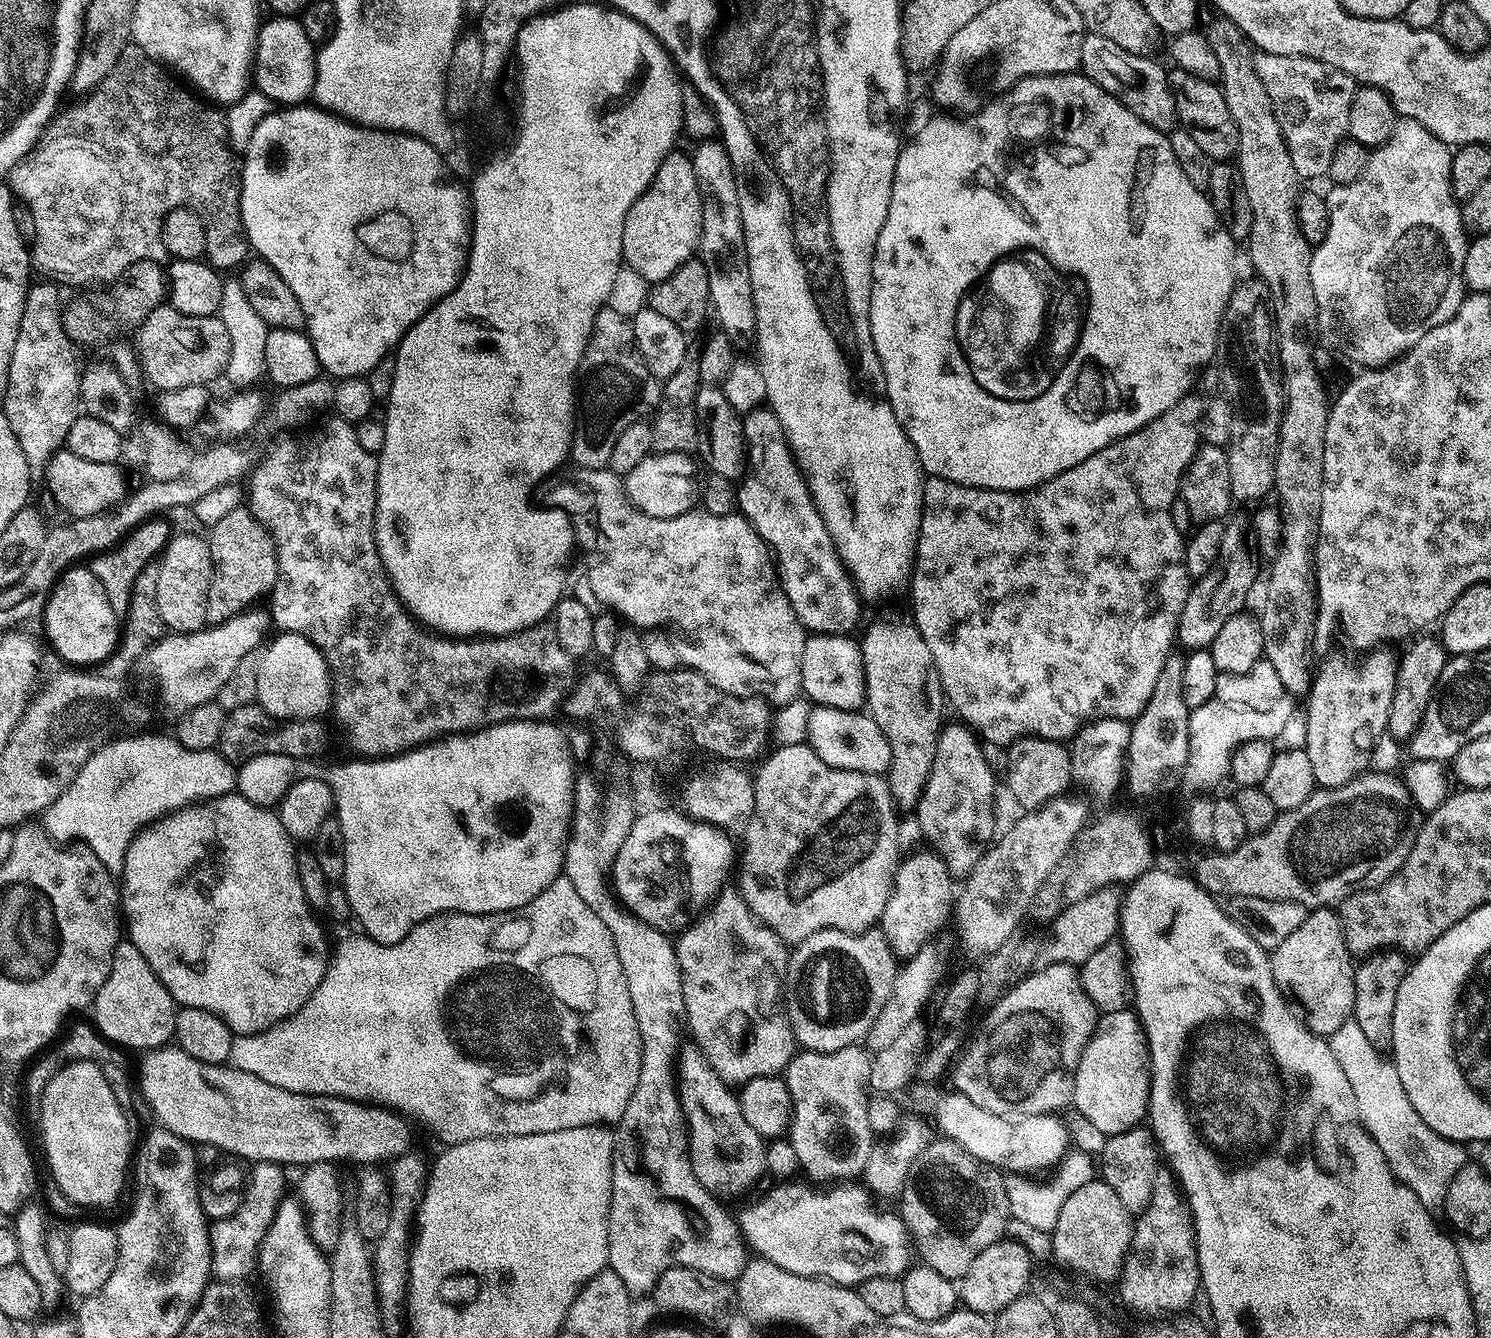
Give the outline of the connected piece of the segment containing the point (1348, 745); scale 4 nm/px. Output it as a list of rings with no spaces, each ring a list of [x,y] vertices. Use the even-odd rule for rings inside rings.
[[[1372,650],[1357,664],[1351,664],[1340,656],[1332,656],[1324,665],[1319,665],[1315,673],[1312,688],[1306,694],[1308,700],[1308,721],[1304,724],[1302,746],[1310,754],[1310,767],[1314,769],[1314,778],[1322,788],[1337,788],[1361,775],[1369,767],[1368,759],[1378,737],[1388,727],[1390,702],[1394,698],[1394,682],[1398,667],[1397,657],[1388,652]]]

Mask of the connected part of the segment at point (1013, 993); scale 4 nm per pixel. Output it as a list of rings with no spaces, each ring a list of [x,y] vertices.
[[[1045,963],[1041,972],[1033,971],[1024,976],[1023,979],[1007,989],[1004,996],[988,1012],[988,1017],[984,1020],[984,1025],[980,1028],[980,1033],[973,1038],[963,1049],[962,1055],[955,1061],[954,1071],[956,1070],[955,1091],[961,1092],[974,1106],[982,1106],[982,1110],[990,1110],[990,1114],[999,1116],[1011,1116],[1013,1118],[1023,1118],[1025,1116],[1047,1116],[1059,1113],[1059,1108],[1069,1107],[1072,1104],[1072,1091],[1074,1090],[1074,1078],[1076,1077],[1076,1067],[1082,1058],[1082,1050],[1090,1042],[1090,1038],[1096,1032],[1096,1021],[1098,1019],[1098,1009],[1090,1002],[1086,990],[1080,984],[1080,973],[1070,964],[1050,964]]]

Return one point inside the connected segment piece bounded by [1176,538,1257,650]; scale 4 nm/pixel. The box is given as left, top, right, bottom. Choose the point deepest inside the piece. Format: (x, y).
(1214, 598)

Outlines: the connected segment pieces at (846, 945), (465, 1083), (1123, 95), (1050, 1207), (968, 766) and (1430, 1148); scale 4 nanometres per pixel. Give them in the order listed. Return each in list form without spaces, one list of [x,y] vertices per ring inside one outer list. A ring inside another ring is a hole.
[[[827,928],[795,945],[788,957],[788,970],[782,976],[782,996],[797,1045],[810,1052],[833,1052],[863,1041],[893,989],[897,971],[898,957],[878,930],[843,932]]]
[[[561,874],[548,889],[542,894],[538,894],[538,898],[530,901],[525,908],[516,908],[512,912],[491,912],[485,916],[475,916],[465,912],[446,912],[439,916],[432,916],[429,920],[423,920],[418,926],[414,926],[414,930],[410,930],[410,934],[406,934],[406,938],[402,938],[402,942],[397,944],[379,944],[363,934],[346,937],[337,948],[335,945],[328,962],[328,969],[324,972],[322,982],[318,982],[314,994],[310,994],[308,1001],[293,1016],[287,1016],[285,1020],[275,1024],[272,1028],[267,1028],[265,1032],[256,1032],[252,1036],[233,1035],[230,1046],[230,1064],[233,1068],[262,1078],[262,1082],[270,1082],[270,1086],[282,1086],[282,1090],[301,1092],[311,1096],[343,1096],[345,1100],[359,1100],[365,1104],[390,1108],[393,1112],[401,1113],[413,1121],[415,1121],[414,1119],[421,1120],[441,1140],[441,1145],[447,1146],[487,1136],[546,1134],[554,1130],[570,1130],[591,1124],[615,1126],[622,1118],[622,1114],[626,1114],[626,1102],[630,1102],[630,1094],[634,1094],[634,1086],[638,1086],[638,1074],[642,1066],[642,1046],[638,1034],[638,1022],[634,1018],[634,1006],[630,1002],[630,990],[626,990],[626,974],[622,970],[622,962],[618,962],[618,950],[614,950],[614,938],[610,938],[610,930],[606,930],[602,918],[598,918],[598,914],[594,914],[594,910],[590,910],[590,906],[586,906],[586,902],[582,902],[582,898],[578,898],[574,886],[570,886],[570,878]],[[460,984],[464,984],[464,986],[466,984],[472,984],[472,986],[482,984],[482,988],[478,988],[482,992],[460,992]]]
[[[1088,32],[1082,42],[1079,71],[1089,76],[1102,90],[1124,103],[1142,122],[1146,122],[1154,130],[1168,134],[1177,127],[1178,117],[1175,110],[1175,94],[1169,84],[1169,69],[1155,64],[1155,59],[1146,56],[1135,56],[1122,46],[1110,42],[1110,38],[1102,38],[1102,34]]]
[[[1070,1148],[1063,1158],[1058,1162],[1050,1180],[1044,1182],[1036,1181],[1036,1178],[1028,1177],[1024,1174],[1010,1174],[1004,1179],[1006,1186],[1006,1198],[1008,1204],[1009,1217],[1032,1230],[1051,1233],[1057,1224],[1059,1211],[1070,1194],[1074,1194],[1079,1186],[1085,1185],[1092,1180],[1096,1174],[1096,1164],[1091,1156],[1076,1148]]]
[[[963,722],[955,723],[941,727],[932,769],[914,815],[921,834],[928,839],[927,847],[944,860],[949,874],[966,878],[982,858],[986,846],[993,843],[997,831],[996,816],[992,813],[996,776],[980,749],[982,744],[976,733]]]
[[[1349,1019],[1339,1026],[1330,1037],[1330,1043],[1334,1058],[1338,1058],[1338,1066],[1342,1066],[1342,1074],[1346,1074],[1350,1082],[1350,1090],[1354,1090],[1360,1125],[1374,1140],[1378,1150],[1382,1150],[1390,1170],[1400,1183],[1410,1186],[1410,1190],[1418,1194],[1422,1206],[1430,1210],[1443,1209],[1446,1190],[1450,1190],[1454,1174],[1469,1163],[1470,1152],[1464,1149],[1467,1147],[1459,1140],[1451,1140],[1430,1130],[1430,1126],[1422,1122],[1418,1110],[1410,1106],[1406,1090],[1402,1090],[1402,1078],[1398,1078],[1396,1065],[1366,1042],[1356,1020]]]

